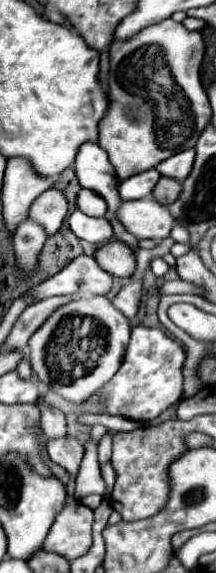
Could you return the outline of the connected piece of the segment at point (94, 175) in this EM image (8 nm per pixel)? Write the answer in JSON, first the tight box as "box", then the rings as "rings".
{"box":[75,142,138,248],"rings":[[[87,142],[79,146],[77,158],[75,158],[75,174],[79,178],[79,184],[83,188],[89,188],[97,194],[101,194],[107,200],[107,218],[113,224],[115,234],[127,242],[130,247],[138,248],[138,239],[129,232],[125,232],[125,228],[119,226],[119,222],[113,218],[113,212],[117,210],[117,206],[121,204],[117,190],[117,178],[115,178],[115,170],[107,158],[107,152],[97,144],[97,142]]]}

